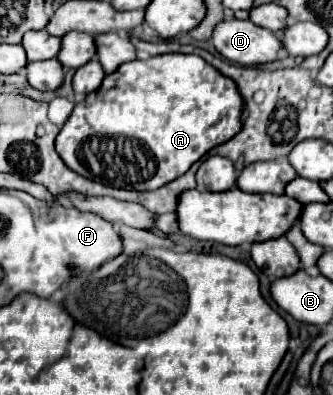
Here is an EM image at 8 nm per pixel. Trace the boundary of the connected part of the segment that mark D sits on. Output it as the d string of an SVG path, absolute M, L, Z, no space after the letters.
M221 20L211 36L215 50L233 64L259 66L273 62L281 50L279 38L251 20Z

